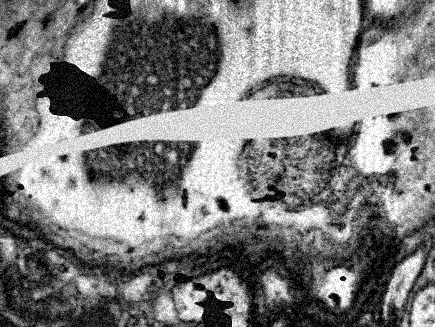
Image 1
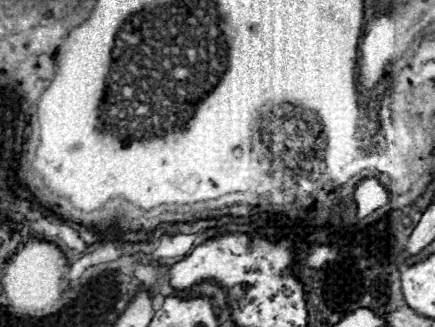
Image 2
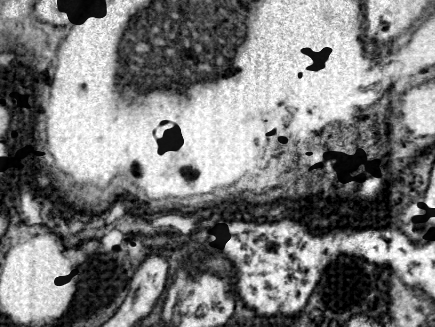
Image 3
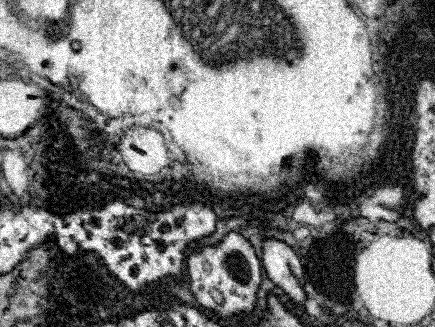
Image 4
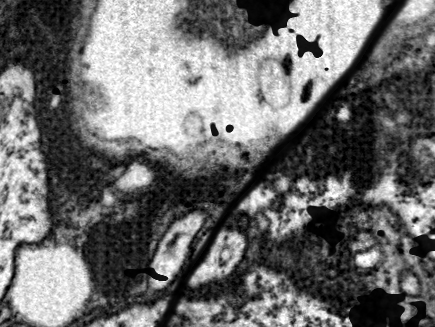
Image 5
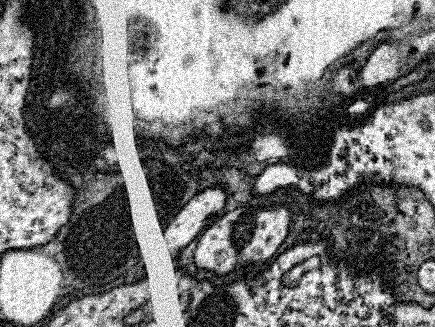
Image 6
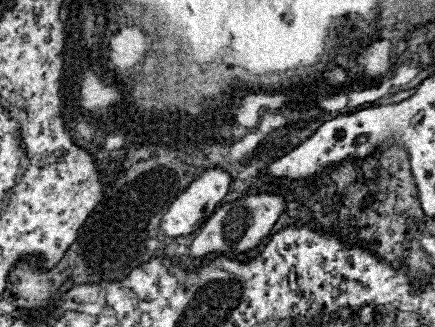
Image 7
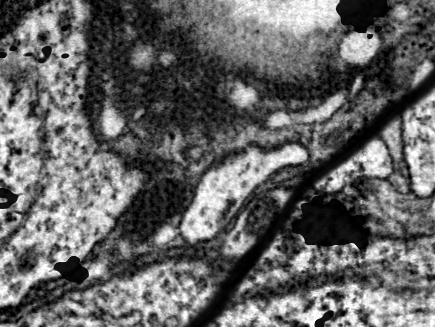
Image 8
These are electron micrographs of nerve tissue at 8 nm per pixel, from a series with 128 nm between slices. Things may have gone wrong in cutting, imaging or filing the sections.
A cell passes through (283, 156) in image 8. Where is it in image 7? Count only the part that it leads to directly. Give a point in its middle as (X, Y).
(194, 207)

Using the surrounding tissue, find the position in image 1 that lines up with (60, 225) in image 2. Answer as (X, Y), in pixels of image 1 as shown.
(62, 238)

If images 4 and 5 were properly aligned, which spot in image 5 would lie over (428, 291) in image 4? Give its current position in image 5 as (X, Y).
(17, 298)

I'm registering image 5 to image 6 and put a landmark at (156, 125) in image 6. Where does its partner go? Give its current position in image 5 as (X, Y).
(162, 134)

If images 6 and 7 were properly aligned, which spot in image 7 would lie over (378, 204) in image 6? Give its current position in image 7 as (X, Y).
(362, 209)

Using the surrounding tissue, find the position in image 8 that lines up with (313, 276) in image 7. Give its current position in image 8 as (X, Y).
(299, 263)

